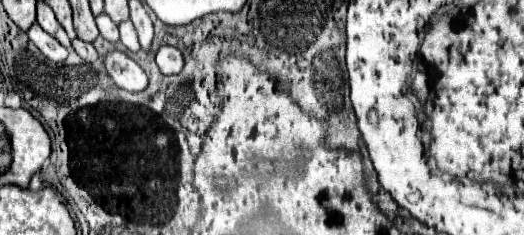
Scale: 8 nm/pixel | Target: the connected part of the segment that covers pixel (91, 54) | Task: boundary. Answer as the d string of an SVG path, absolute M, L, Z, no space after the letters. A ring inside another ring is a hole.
M74 39L72 41L72 47L74 47L74 51L86 61L86 63L94 63L96 59L98 59L98 53L96 53L96 49L94 49L94 45L92 43L86 43L86 41L82 41L82 39Z

